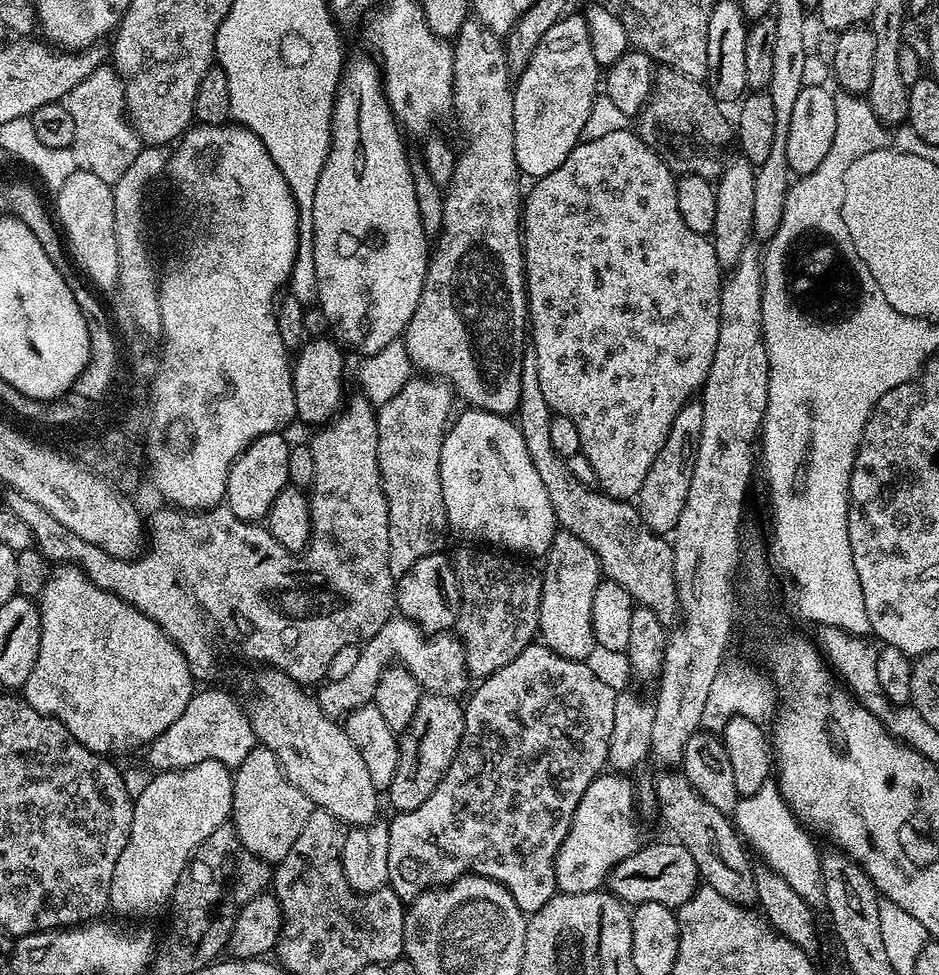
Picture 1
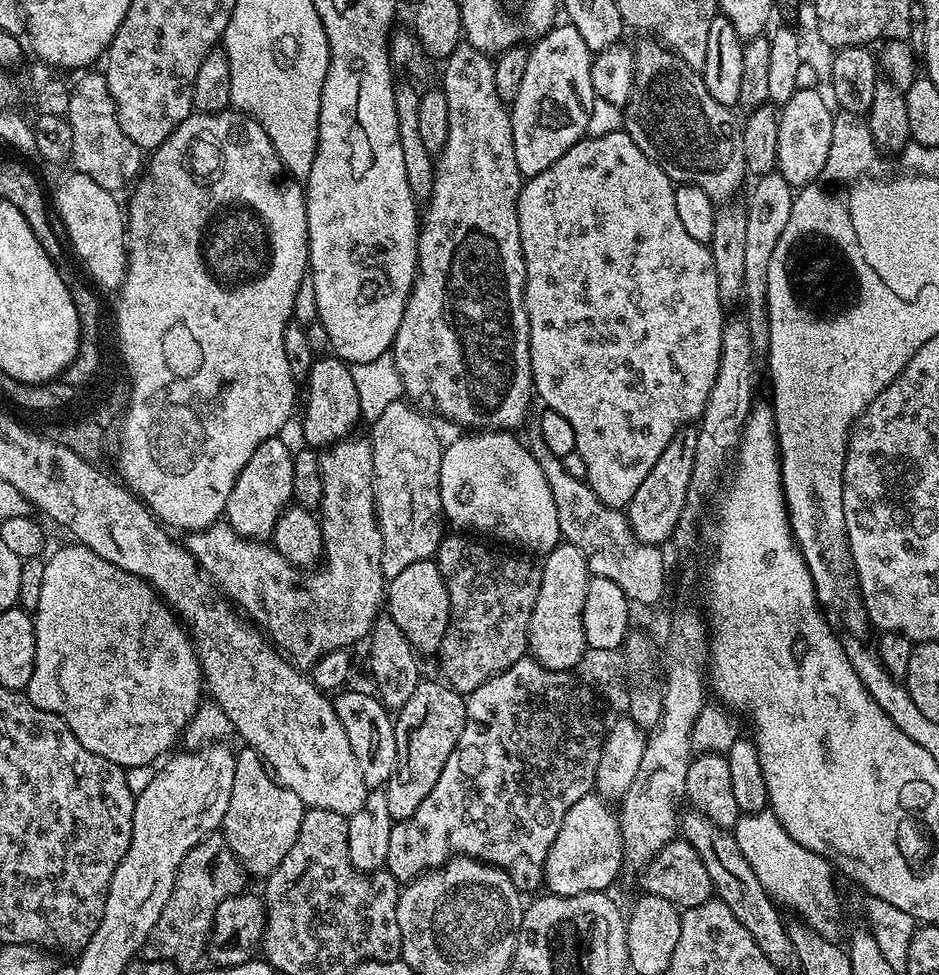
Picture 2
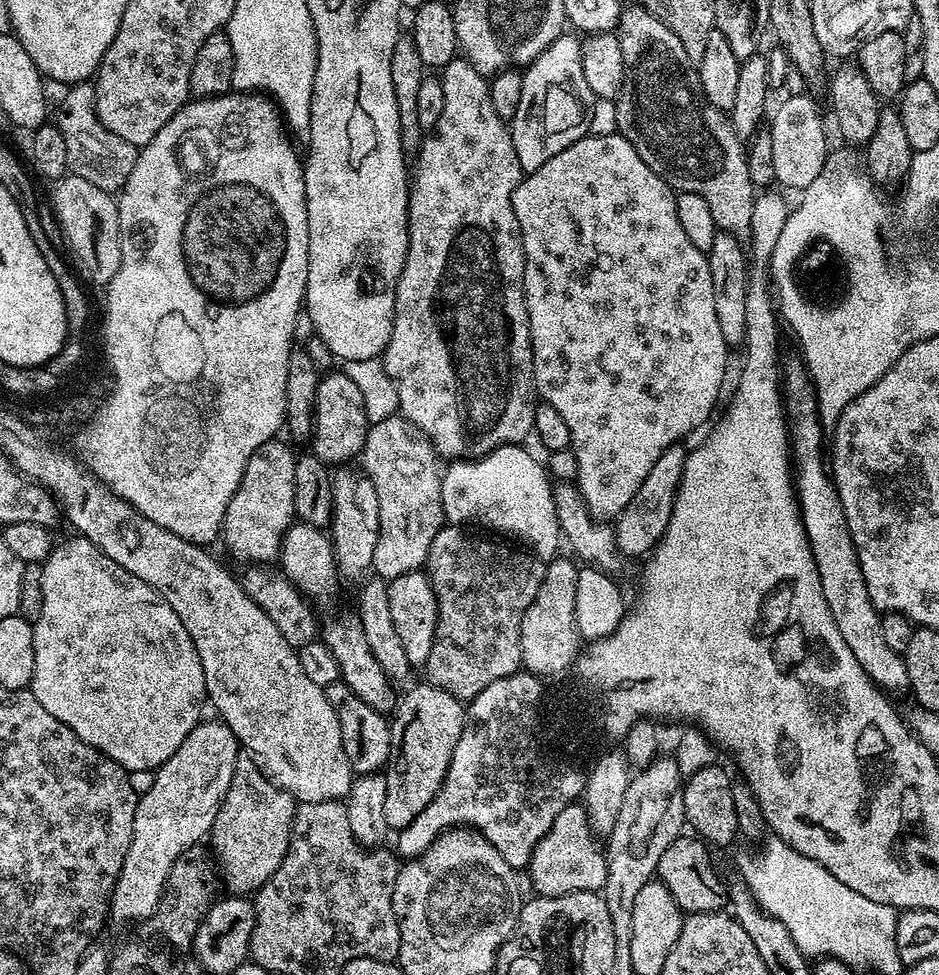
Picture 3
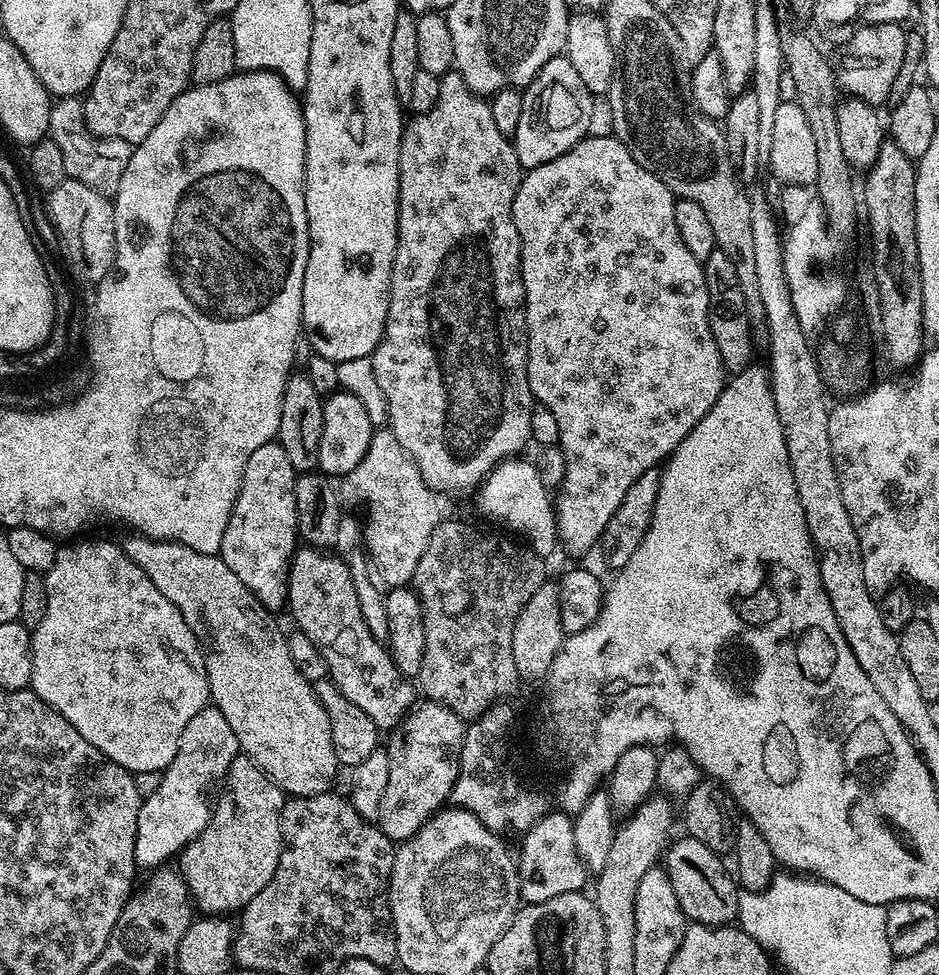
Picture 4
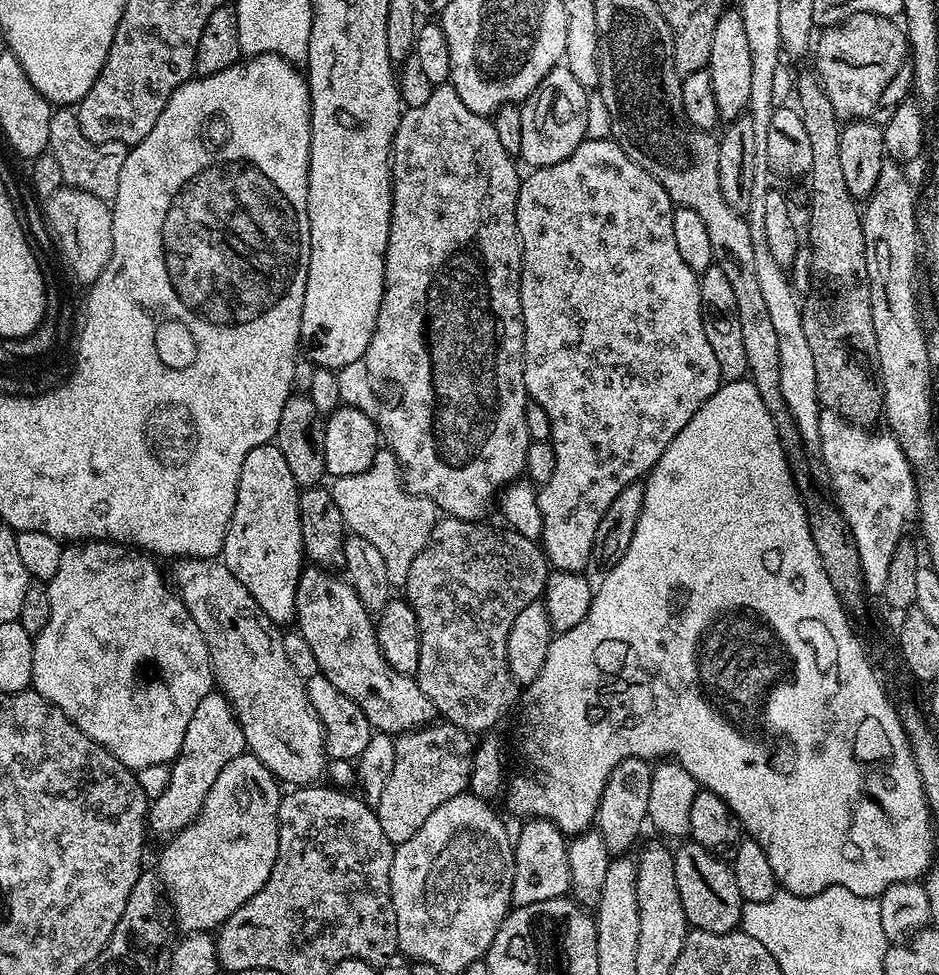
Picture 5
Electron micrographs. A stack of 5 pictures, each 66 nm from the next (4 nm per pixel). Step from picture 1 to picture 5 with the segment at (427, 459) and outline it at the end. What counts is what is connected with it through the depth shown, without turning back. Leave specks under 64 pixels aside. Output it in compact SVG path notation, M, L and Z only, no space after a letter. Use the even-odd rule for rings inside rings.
M386 446L374 454L374 462L362 470L362 474L338 476L331 483L330 491L342 513L345 529L373 544L386 562L386 578L390 578L392 585L402 586L414 558L422 554L422 546L426 546L434 530L438 519L436 503L428 496L415 496L405 488L396 455Z

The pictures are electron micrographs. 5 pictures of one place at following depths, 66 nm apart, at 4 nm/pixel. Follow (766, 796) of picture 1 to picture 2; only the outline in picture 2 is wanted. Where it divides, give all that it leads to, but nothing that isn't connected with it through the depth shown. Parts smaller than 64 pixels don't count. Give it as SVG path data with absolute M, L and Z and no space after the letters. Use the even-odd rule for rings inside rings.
M771 810L741 814L736 823L734 835L738 842L738 850L742 850L742 858L750 862L754 874L758 876L758 882L762 884L773 901L780 906L789 904L800 915L797 917L803 923L811 924L817 930L826 929L827 924L840 912L840 900L836 897L836 884L832 881L833 865L824 857L814 854L814 850L806 850L806 846L798 846L798 842L794 842L790 834L786 834L786 830Z

